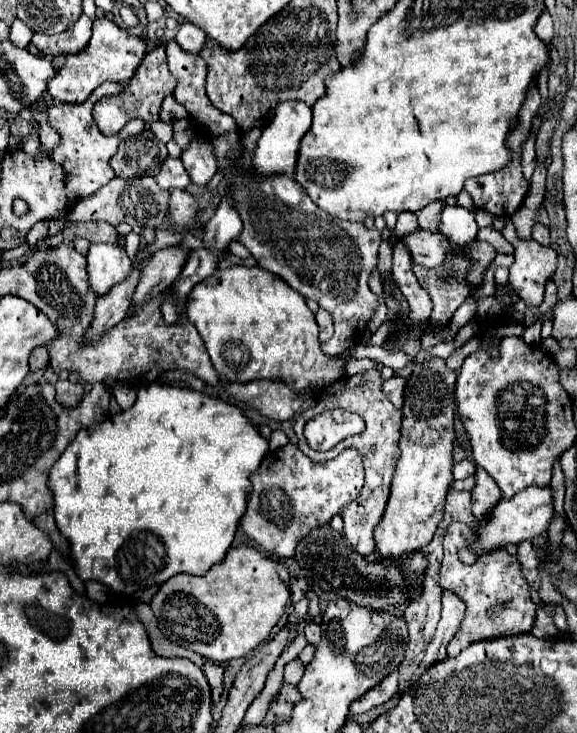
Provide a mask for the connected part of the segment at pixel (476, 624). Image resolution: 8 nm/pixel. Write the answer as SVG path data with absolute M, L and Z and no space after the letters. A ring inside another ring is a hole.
M452 523L444 535L444 561L442 561L442 579L444 589L454 589L454 593L466 603L466 617L462 621L460 631L448 645L448 657L456 657L462 649L466 649L474 641L510 637L518 633L528 633L534 625L536 605L530 599L530 589L522 575L522 569L506 549L498 549L486 555L480 555L472 565L464 565L458 559L458 549L468 549L476 541L476 529L466 523ZM496 603L504 603L506 607L498 615L488 615L488 609Z

